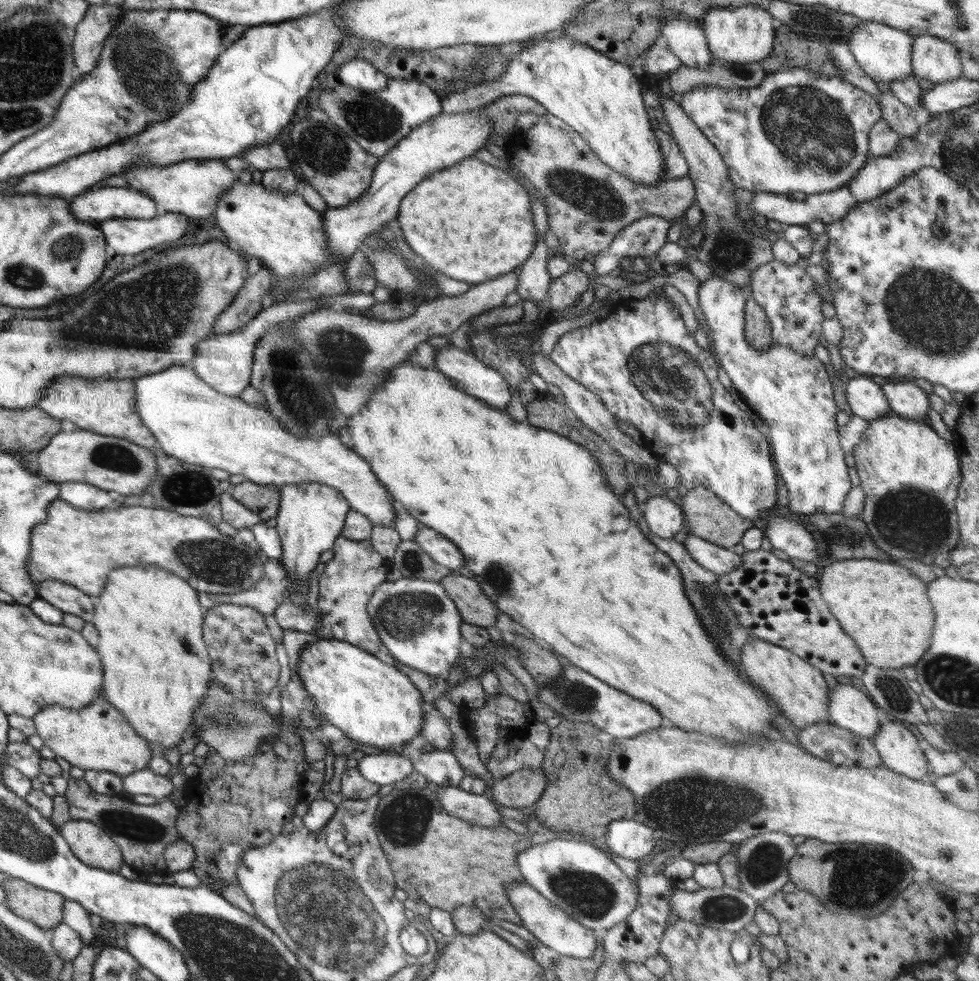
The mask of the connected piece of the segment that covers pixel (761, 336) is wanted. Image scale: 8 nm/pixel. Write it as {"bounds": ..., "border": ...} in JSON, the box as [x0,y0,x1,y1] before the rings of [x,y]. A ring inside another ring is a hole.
{"bounds":[744,294,773,350],"border":[[[748,294],[744,312],[744,334],[748,344],[757,350],[765,350],[768,346],[772,346],[773,340],[768,316],[754,302],[754,298],[750,294]]]}

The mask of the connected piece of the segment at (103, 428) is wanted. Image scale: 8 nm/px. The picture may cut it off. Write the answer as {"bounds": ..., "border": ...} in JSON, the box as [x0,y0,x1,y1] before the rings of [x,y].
{"bounds":[36,376,157,449],"border":[[[80,376],[58,378],[46,386],[44,396],[38,400],[36,408],[44,410],[57,419],[69,420],[78,428],[111,437],[124,438],[130,442],[154,449],[157,440],[152,431],[144,425],[137,412],[136,388],[133,379],[88,380]]]}

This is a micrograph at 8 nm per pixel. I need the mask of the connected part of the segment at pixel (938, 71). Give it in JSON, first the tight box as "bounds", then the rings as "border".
{"bounds":[911,34,963,82],"border":[[[925,34],[914,37],[911,65],[914,76],[930,82],[950,82],[963,76],[960,49],[941,38]]]}

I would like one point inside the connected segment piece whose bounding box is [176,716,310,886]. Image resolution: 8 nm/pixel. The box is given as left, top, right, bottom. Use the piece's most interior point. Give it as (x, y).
(230, 806)

